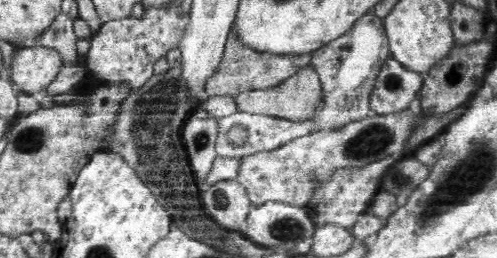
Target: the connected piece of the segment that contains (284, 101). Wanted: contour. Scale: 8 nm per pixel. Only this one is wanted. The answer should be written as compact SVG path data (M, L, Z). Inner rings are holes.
M306 66L296 76L289 77L276 88L240 93L235 97L235 102L239 112L262 114L301 124L302 121L313 121L317 117L317 113L325 103L325 91L322 90L318 73L311 66Z

